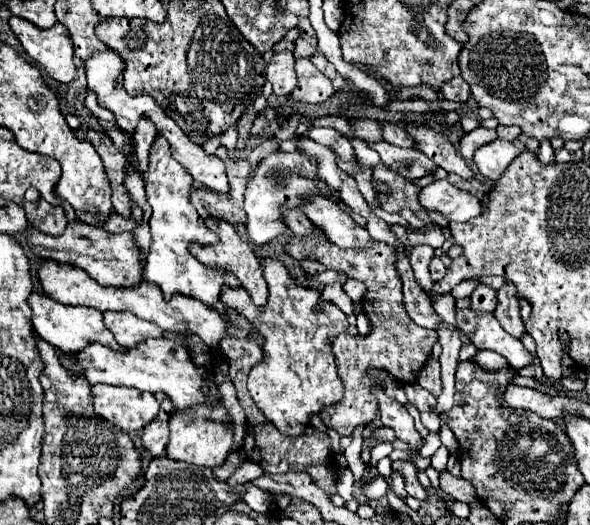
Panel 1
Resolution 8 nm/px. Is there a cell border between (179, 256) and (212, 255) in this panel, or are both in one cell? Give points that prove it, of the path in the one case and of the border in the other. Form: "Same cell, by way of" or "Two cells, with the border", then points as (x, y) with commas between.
Two cells, with the border (218, 236), (219, 242), (214, 245), (192, 242), (189, 245), (190, 254), (195, 256), (202, 264), (207, 264), (214, 270), (232, 271), (241, 283)

